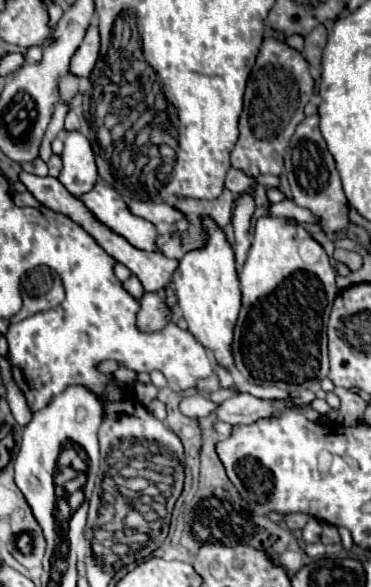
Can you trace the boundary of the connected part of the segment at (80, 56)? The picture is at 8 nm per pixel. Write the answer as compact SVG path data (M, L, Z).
M91 26L91 30L87 30L83 44L77 48L77 52L71 58L69 64L69 72L73 76L89 76L95 62L99 56L99 30L95 26Z

